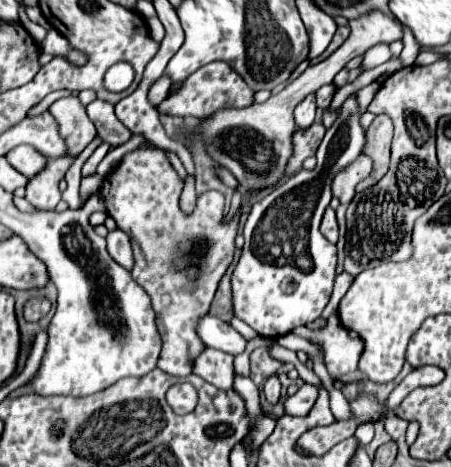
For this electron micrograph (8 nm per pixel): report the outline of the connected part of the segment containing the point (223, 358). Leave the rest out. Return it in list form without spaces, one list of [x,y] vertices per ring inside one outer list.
[[[207,347],[197,357],[197,363],[193,363],[193,373],[203,377],[205,381],[209,381],[215,387],[229,389],[229,387],[233,387],[235,374],[233,371],[233,355]]]

